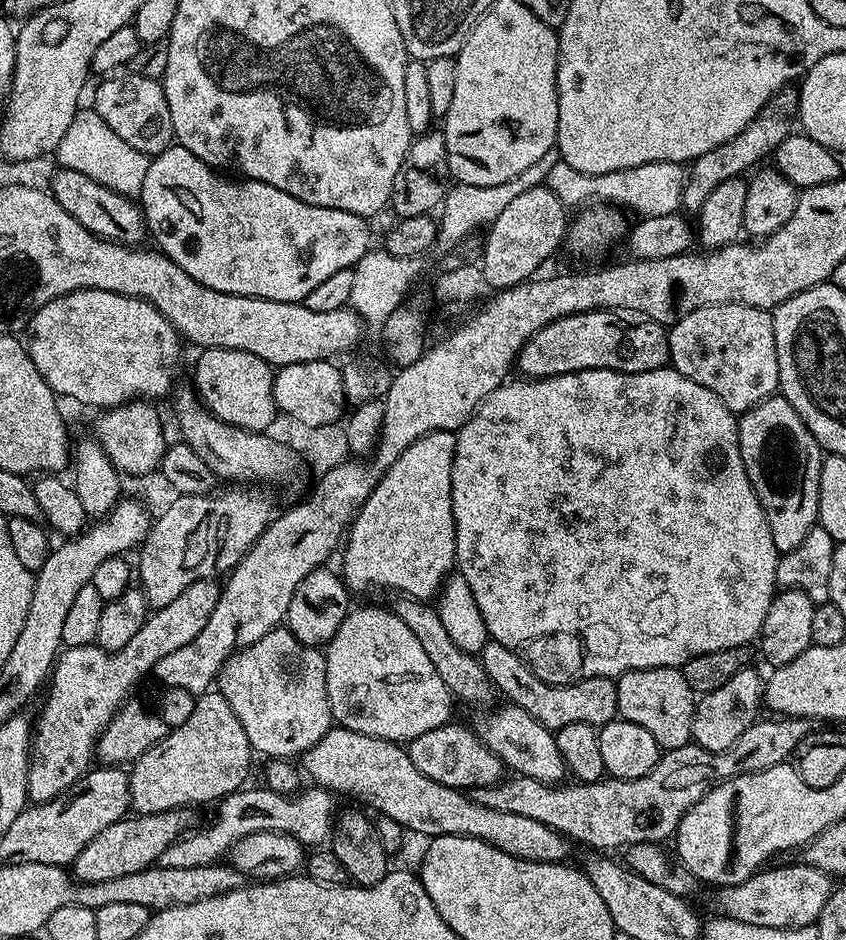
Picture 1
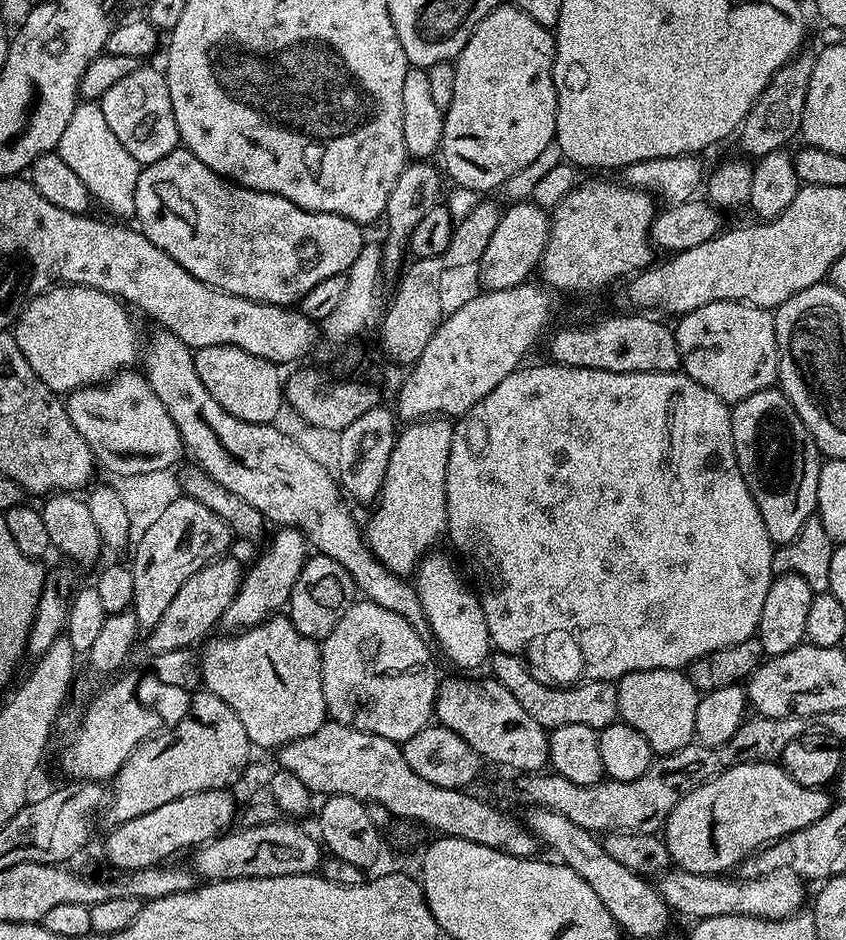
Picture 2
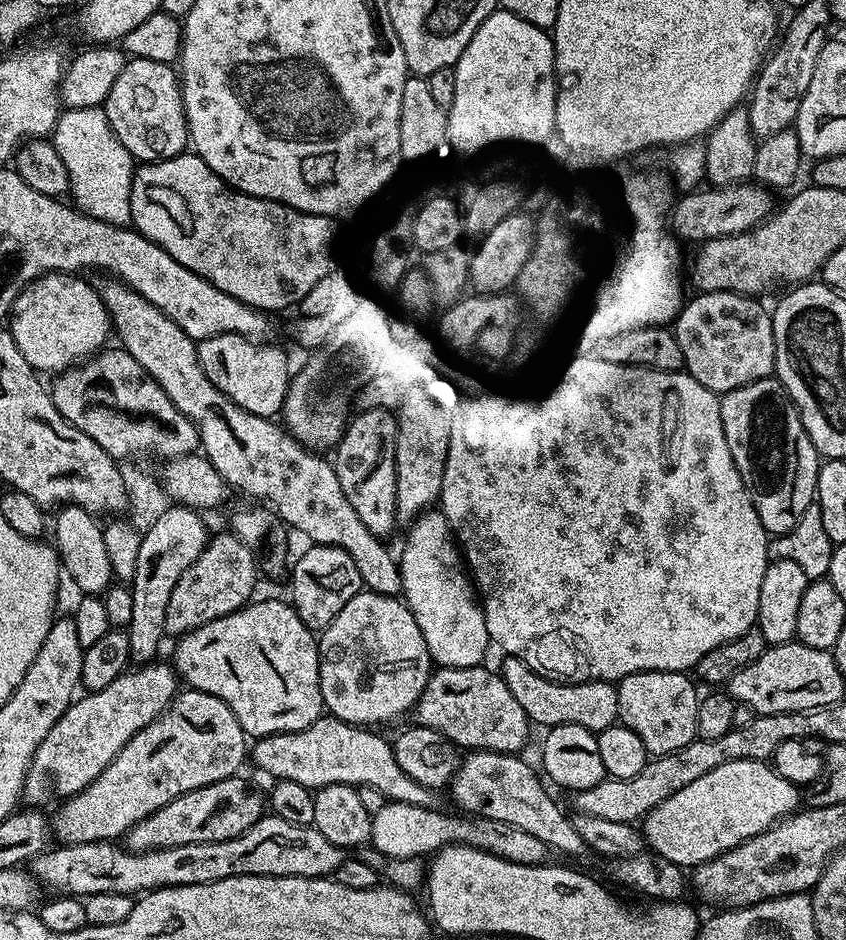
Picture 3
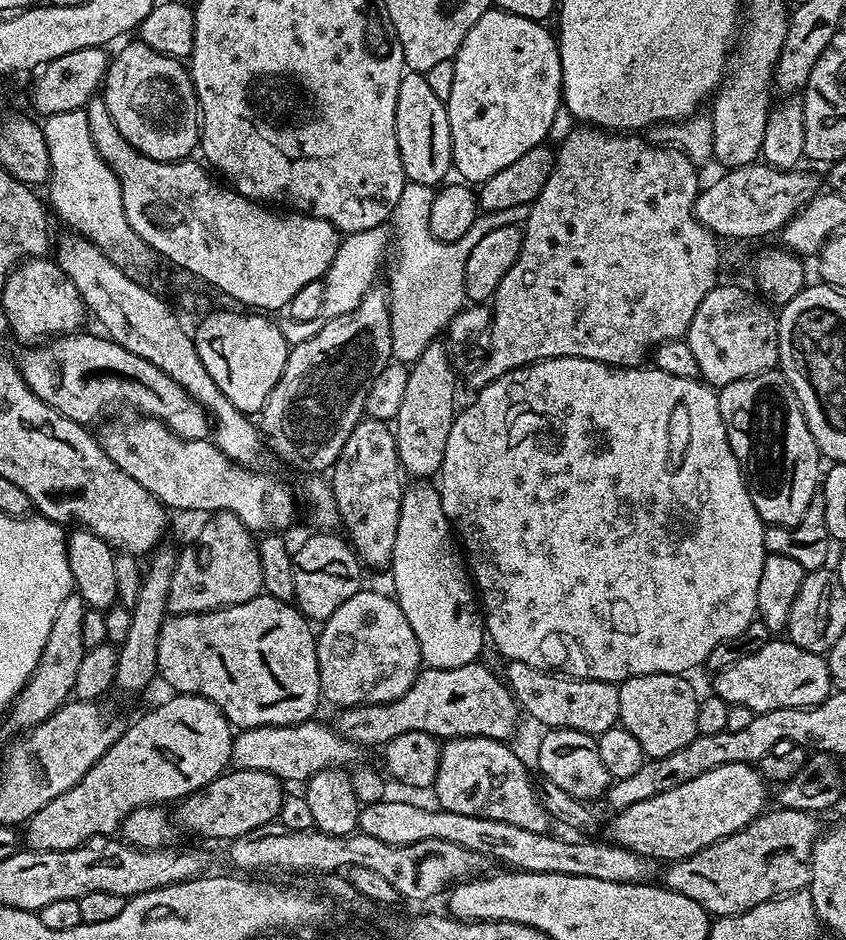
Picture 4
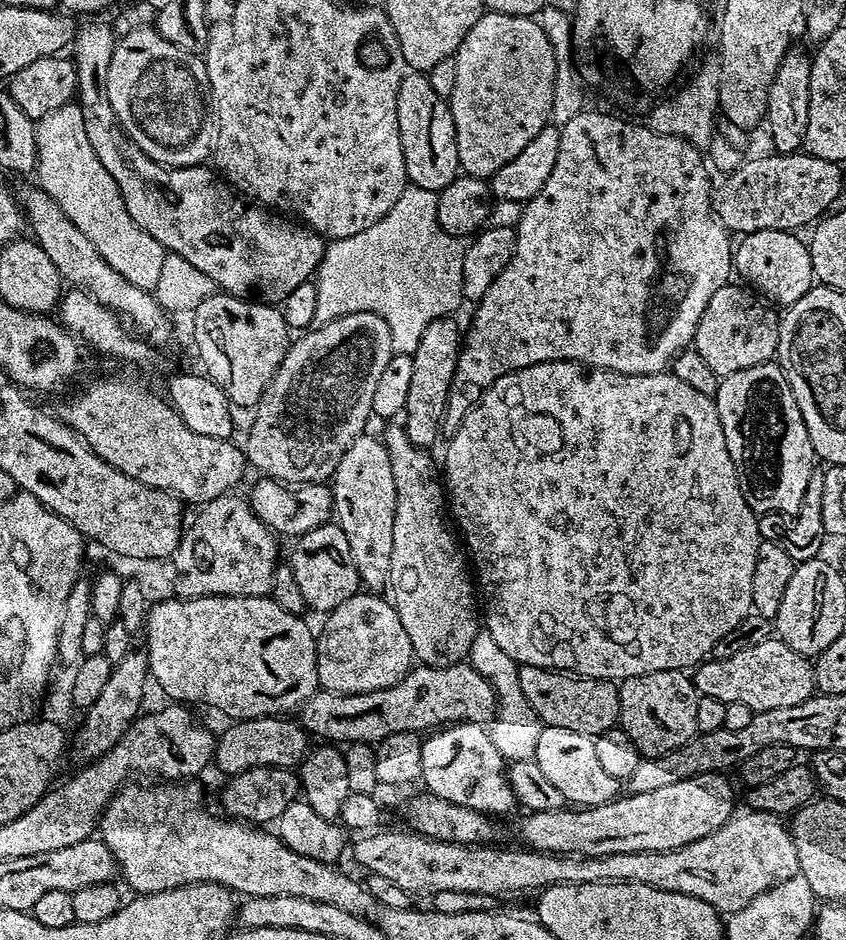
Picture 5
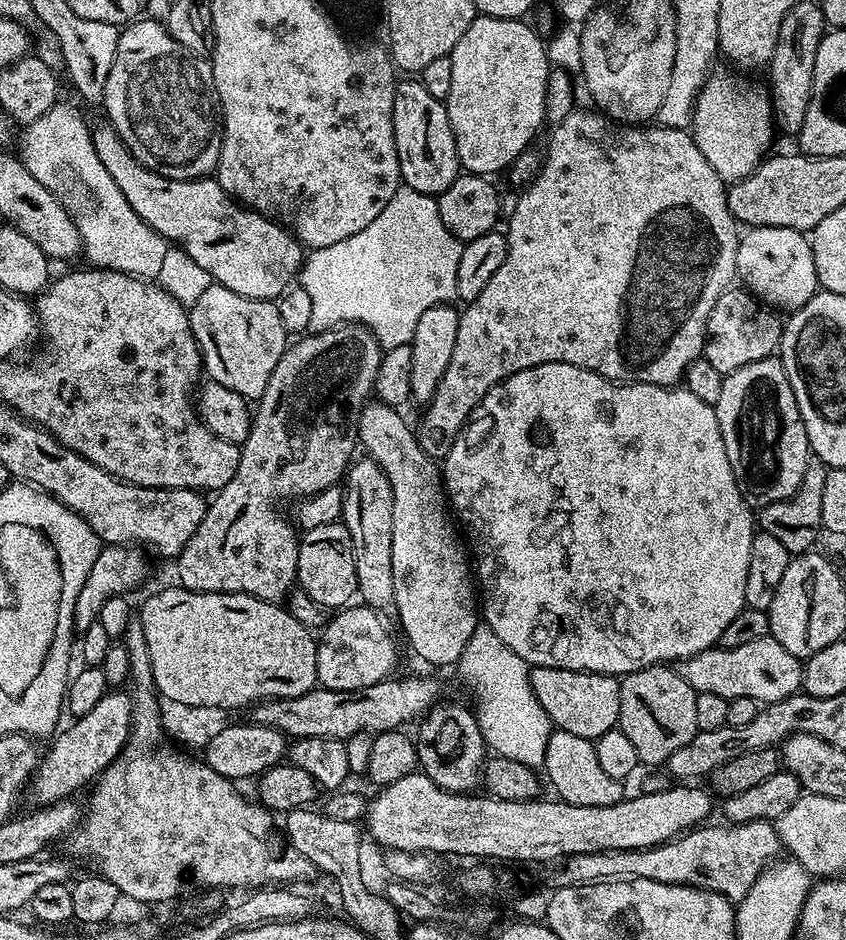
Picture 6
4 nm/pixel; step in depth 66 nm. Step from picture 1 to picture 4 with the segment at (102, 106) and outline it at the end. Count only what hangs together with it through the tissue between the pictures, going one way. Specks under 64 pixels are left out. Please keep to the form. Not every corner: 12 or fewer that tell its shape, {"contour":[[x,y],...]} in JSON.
{"contour":[[175,56],[111,57],[102,97],[143,156],[187,160],[200,101]]}

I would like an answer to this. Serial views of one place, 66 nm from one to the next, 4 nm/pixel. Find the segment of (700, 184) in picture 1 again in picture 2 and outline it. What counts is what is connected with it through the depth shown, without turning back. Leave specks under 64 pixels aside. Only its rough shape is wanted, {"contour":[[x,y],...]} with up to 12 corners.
{"contour":[[815,55],[770,78],[738,129],[745,157],[801,135]]}

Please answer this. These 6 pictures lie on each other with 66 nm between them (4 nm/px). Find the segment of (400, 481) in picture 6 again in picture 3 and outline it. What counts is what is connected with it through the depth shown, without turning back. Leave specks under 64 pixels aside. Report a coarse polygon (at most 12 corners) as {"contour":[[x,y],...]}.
{"contour":[[443,512],[411,521],[402,600],[433,665],[475,668],[486,618]]}

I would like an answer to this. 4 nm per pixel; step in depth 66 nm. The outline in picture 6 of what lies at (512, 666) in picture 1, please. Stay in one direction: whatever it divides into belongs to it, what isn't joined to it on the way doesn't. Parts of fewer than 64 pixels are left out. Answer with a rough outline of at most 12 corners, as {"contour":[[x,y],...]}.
{"contour":[[533,667],[559,731],[595,742],[619,725],[620,680]]}

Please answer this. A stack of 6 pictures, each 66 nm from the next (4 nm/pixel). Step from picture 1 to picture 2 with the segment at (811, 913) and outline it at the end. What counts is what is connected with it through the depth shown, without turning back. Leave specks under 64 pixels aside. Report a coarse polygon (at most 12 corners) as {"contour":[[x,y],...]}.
{"contour":[[672,866],[655,881],[675,915],[781,920],[805,907],[790,870],[759,880]]}

